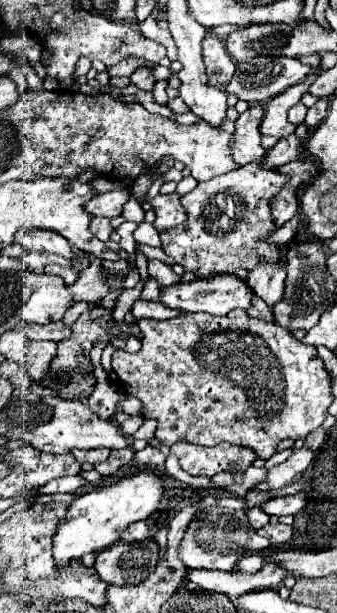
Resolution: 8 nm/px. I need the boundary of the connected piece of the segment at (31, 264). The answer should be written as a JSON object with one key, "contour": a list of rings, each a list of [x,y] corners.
{"contour":[[[22,253],[22,257],[20,257],[20,261],[28,267],[28,269],[42,269],[42,267],[46,267],[46,265],[50,265],[50,263],[58,263],[58,265],[62,265],[62,267],[70,267],[70,261],[68,259],[64,259],[64,257],[60,257],[60,255],[50,255],[50,253]]]}

